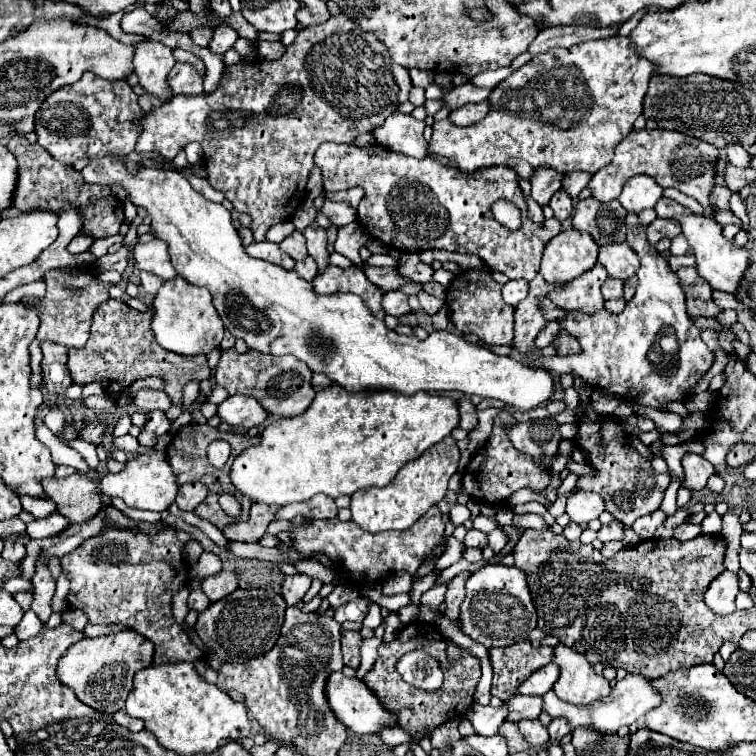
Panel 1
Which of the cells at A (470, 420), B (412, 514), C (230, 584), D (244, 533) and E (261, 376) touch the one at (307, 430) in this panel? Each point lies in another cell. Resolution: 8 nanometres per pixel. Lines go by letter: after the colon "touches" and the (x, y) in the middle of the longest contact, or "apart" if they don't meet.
A: touches (459, 413)
B: touches (401, 467)
C: apart
D: touches (267, 503)
E: touches (302, 412)

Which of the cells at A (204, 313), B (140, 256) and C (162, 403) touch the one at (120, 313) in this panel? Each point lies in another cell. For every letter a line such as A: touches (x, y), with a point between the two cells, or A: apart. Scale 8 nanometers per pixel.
A: touches (166, 348)
B: apart
C: touches (169, 398)

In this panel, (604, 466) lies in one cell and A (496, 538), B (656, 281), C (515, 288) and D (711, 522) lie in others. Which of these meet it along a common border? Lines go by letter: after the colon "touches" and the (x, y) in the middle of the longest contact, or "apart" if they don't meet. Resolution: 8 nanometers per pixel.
A: apart
B: touches (583, 380)
C: apart
D: apart

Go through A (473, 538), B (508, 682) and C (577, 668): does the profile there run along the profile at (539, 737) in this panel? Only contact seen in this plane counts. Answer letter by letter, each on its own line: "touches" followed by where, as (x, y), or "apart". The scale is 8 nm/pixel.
A: apart
B: apart
C: apart

